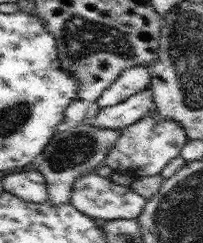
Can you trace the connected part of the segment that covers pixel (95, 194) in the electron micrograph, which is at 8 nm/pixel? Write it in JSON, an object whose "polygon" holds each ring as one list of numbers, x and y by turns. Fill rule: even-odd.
{"polygon":[[95,172,73,183,70,200,79,212,100,222,136,219,147,202,130,185,117,184]]}

